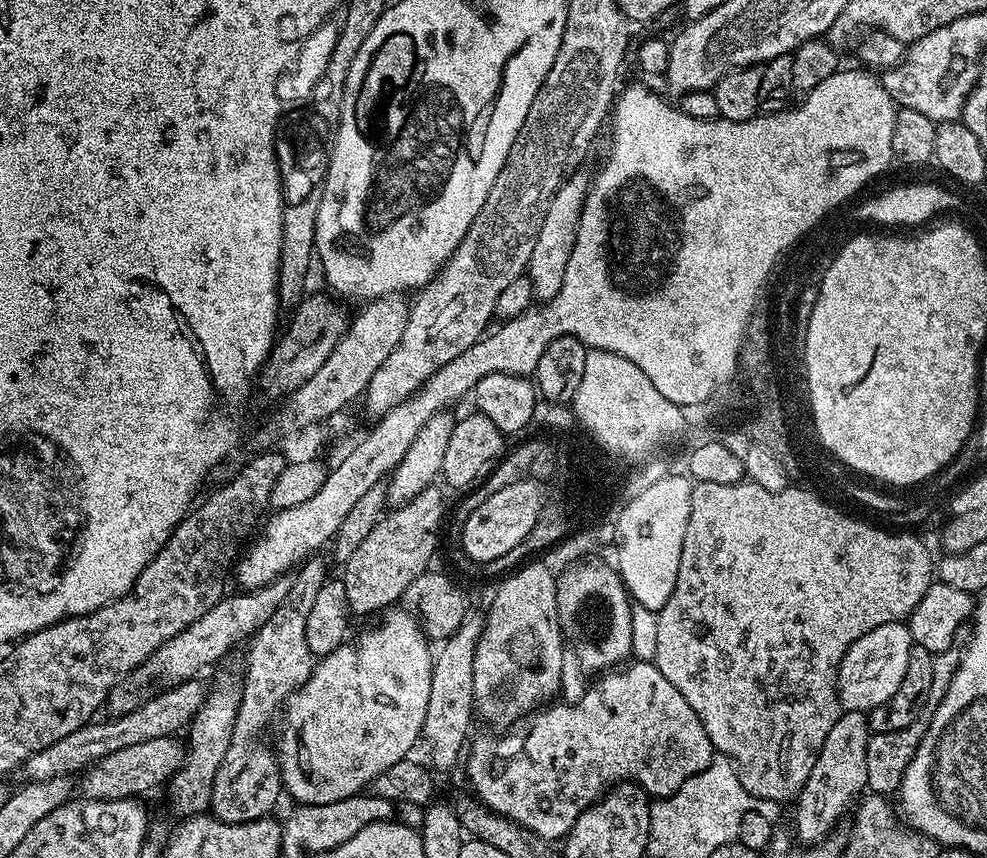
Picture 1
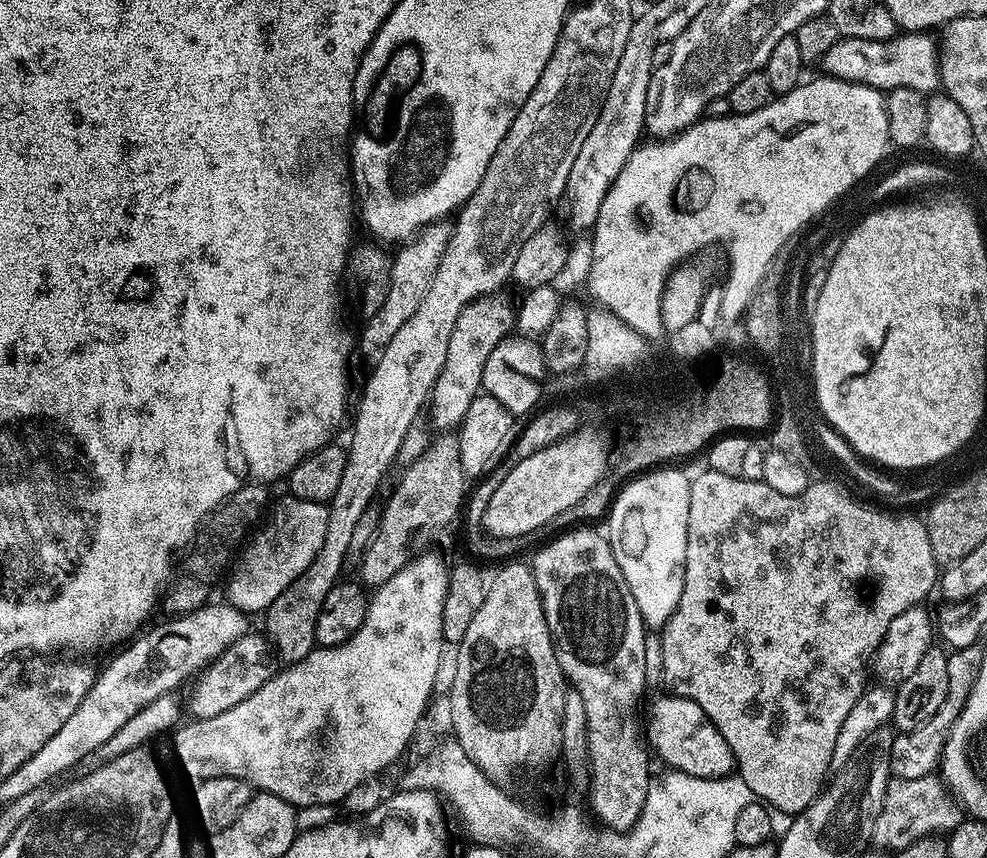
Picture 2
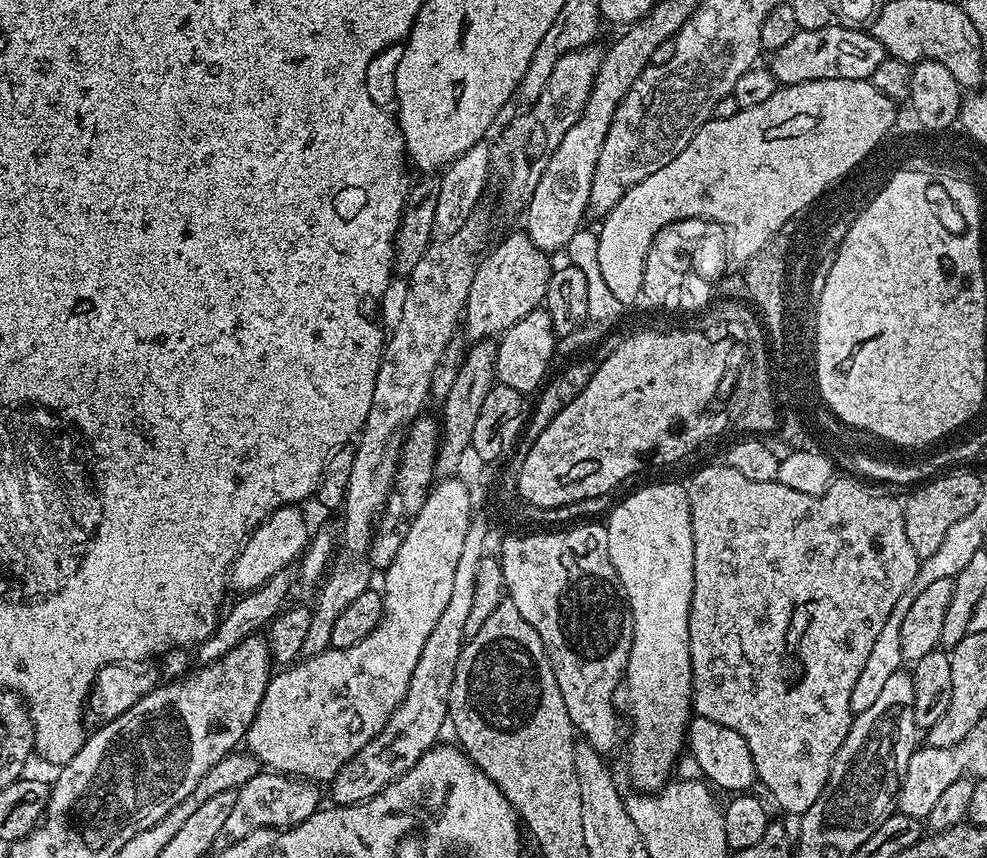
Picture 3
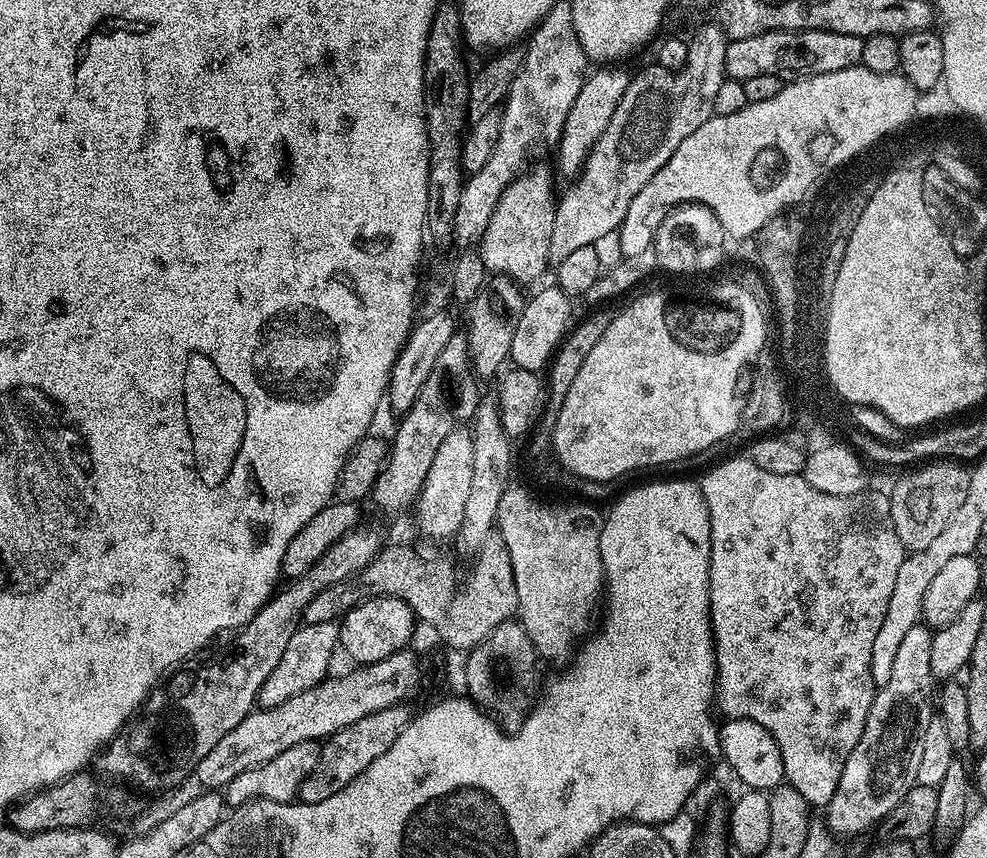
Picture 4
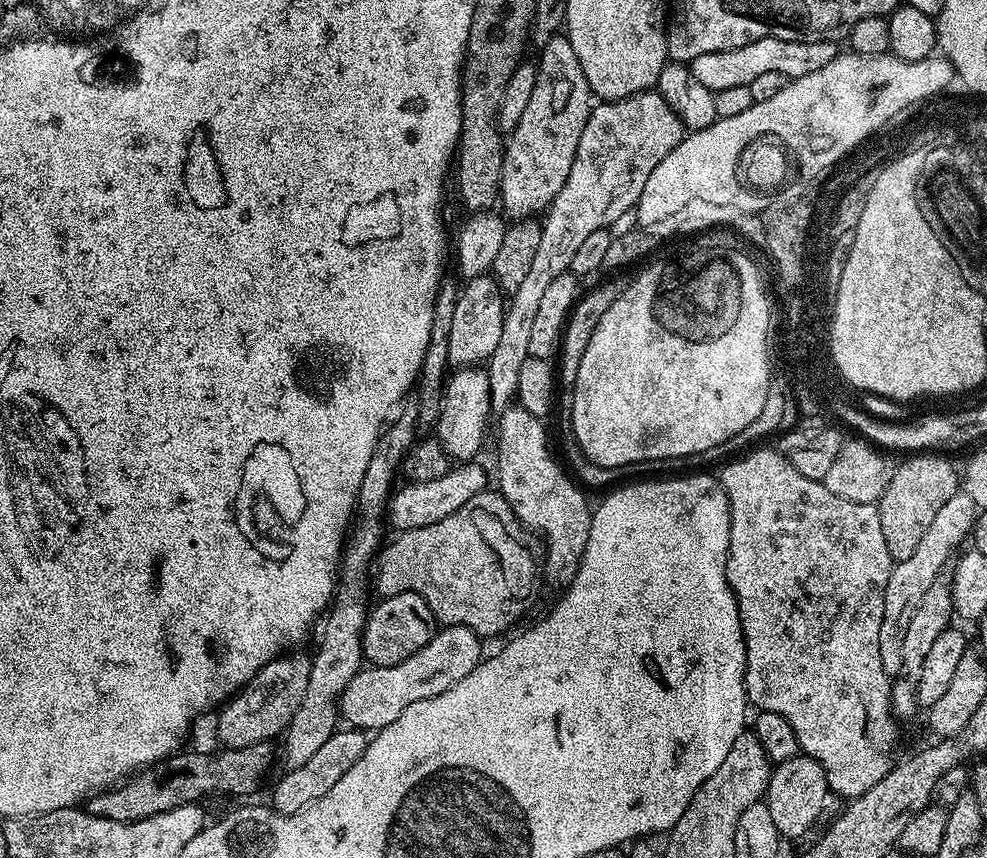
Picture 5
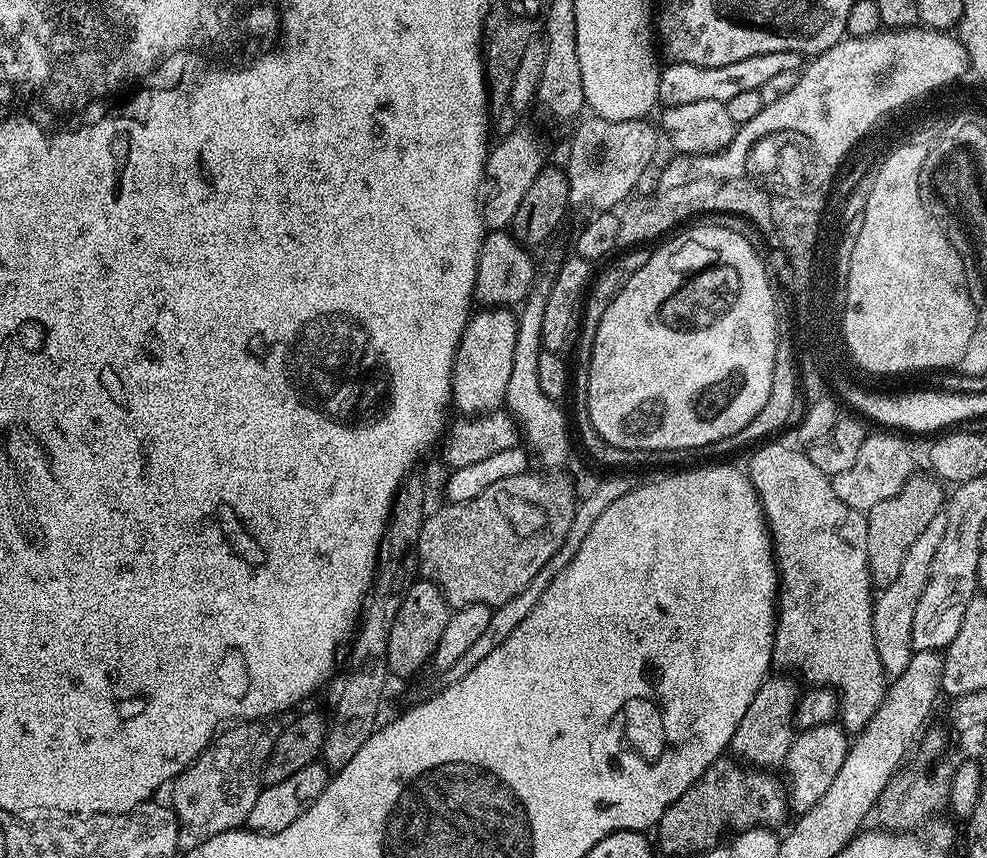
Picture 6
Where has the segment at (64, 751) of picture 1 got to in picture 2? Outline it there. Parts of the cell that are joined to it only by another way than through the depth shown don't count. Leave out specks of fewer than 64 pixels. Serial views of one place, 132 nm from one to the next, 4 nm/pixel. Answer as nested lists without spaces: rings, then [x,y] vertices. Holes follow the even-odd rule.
[[[249,631],[248,634],[238,638],[206,666],[193,683],[193,690],[190,696],[190,713],[195,719],[210,718],[228,710],[243,699],[254,694],[255,690],[262,686],[276,675],[278,664],[273,654],[271,641],[260,631]]]

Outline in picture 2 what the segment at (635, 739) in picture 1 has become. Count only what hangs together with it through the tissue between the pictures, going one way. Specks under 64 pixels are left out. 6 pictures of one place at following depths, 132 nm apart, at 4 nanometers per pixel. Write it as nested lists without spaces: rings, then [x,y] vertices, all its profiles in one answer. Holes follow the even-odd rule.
[[[664,694],[652,704],[652,717],[646,720],[646,740],[665,760],[669,769],[694,774],[698,778],[722,778],[733,775],[734,761],[726,738],[718,734],[714,722],[706,718],[698,702],[690,702],[681,696]]]

